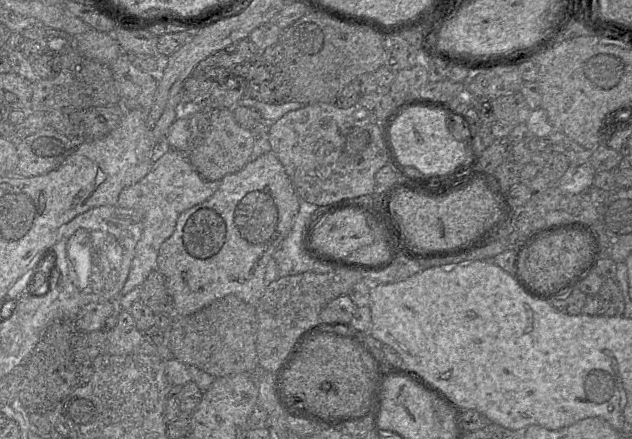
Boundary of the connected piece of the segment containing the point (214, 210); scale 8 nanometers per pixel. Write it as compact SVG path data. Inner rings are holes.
M269 151L250 160L240 171L225 176L209 199L182 212L173 234L160 247L156 265L172 297L175 316L191 315L229 294L257 305L265 291L268 262L290 233L298 215L299 201L284 166L276 154Z

